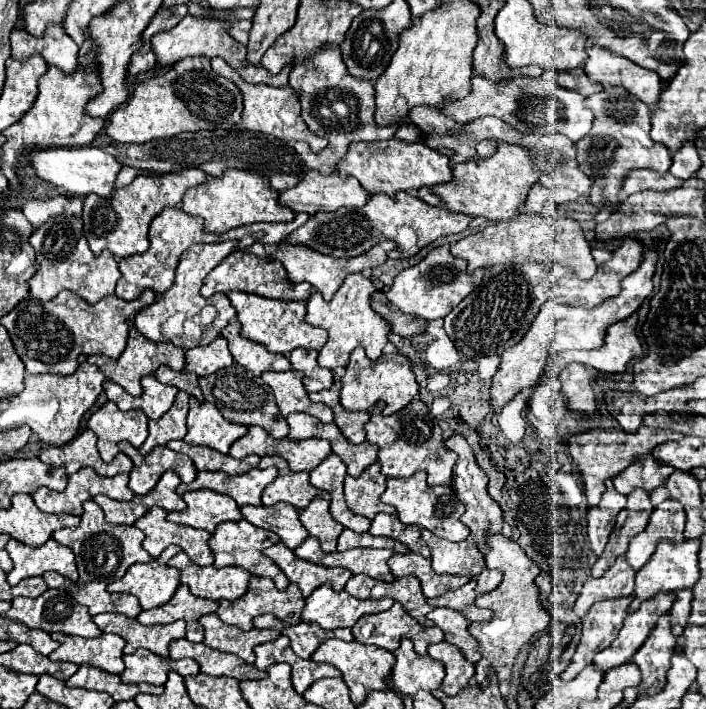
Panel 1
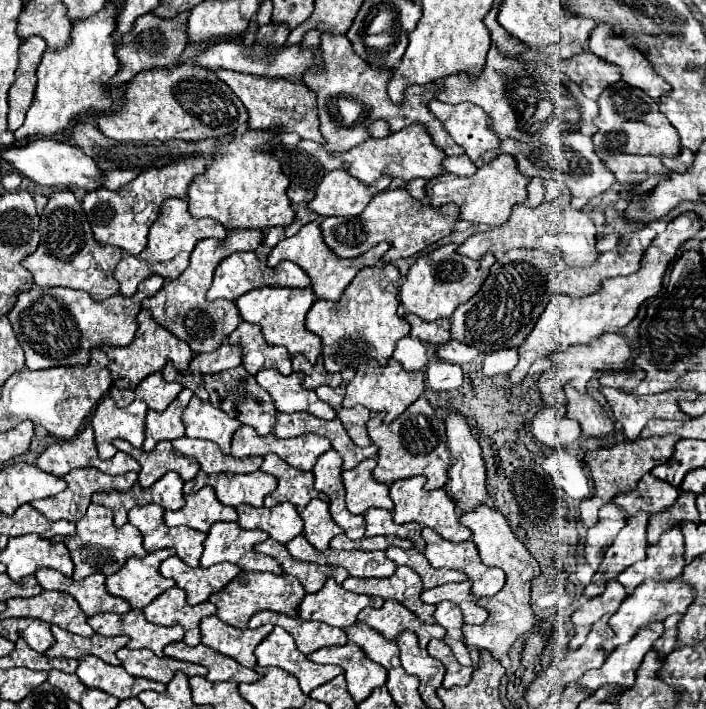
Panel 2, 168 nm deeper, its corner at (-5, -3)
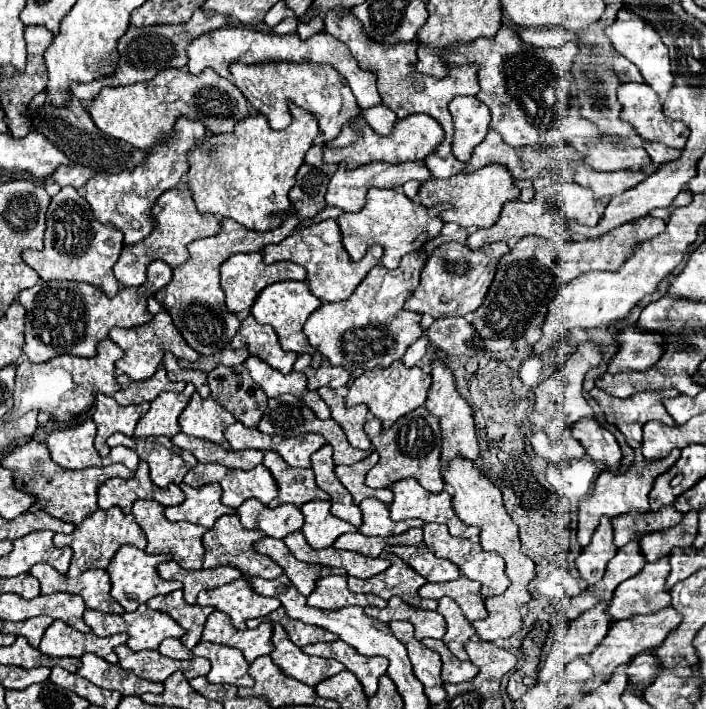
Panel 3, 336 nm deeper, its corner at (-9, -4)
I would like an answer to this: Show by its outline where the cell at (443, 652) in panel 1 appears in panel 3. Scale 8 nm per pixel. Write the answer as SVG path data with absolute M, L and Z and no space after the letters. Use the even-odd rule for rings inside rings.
M423 639L425 647L437 651L443 661L443 681L445 683L463 683L471 681L477 675L477 667L471 661L459 661L443 641L439 639Z

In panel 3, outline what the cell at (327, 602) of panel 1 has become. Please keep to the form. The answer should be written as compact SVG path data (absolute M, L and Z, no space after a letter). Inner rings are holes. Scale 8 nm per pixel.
M329 575L317 581L315 591L307 597L307 605L323 609L323 611L339 611L347 605L375 605L375 607L385 607L387 601L381 597L371 597L371 595L357 595L347 589L347 579L339 575Z

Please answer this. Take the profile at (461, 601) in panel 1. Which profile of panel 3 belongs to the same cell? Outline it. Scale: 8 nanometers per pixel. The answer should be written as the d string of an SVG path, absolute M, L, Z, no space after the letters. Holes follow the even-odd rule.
M459 577L459 579L447 581L447 583L425 583L419 589L419 595L423 599L451 597L453 601L459 603L465 617L473 623L473 621L479 621L479 619L487 617L487 609L485 609L485 603L483 603L483 597L481 597L479 589L481 589L479 583L475 583L467 577Z

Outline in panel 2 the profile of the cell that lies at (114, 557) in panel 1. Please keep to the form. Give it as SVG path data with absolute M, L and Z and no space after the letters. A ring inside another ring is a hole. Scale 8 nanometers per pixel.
M89 504L85 516L77 520L75 534L65 536L61 540L67 544L71 552L71 560L75 564L75 572L73 572L75 580L83 580L91 572L103 572L109 576L109 574L115 574L129 556L139 556L139 558L147 556L147 550L143 548L141 532L133 524L125 524L117 528L113 524L113 512L99 504Z

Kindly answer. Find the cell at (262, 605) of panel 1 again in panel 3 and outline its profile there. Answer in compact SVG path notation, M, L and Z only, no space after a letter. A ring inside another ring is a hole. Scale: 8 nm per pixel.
M245 577L231 581L223 587L215 587L215 589L207 589L199 593L197 603L211 605L217 611L227 613L235 629L247 629L245 625L247 619L269 615L281 605L277 597L263 597L255 593L251 583Z

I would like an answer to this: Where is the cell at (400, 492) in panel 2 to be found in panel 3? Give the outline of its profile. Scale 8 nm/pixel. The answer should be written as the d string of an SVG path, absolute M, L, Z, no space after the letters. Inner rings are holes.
M413 477L393 483L391 491L395 493L393 503L389 505L393 521L417 517L425 523L447 525L449 533L455 537L471 539L475 535L479 535L479 527L471 527L471 525L465 525L463 521L459 521L459 517L455 515L455 511L451 507L451 497L447 491L429 493Z

